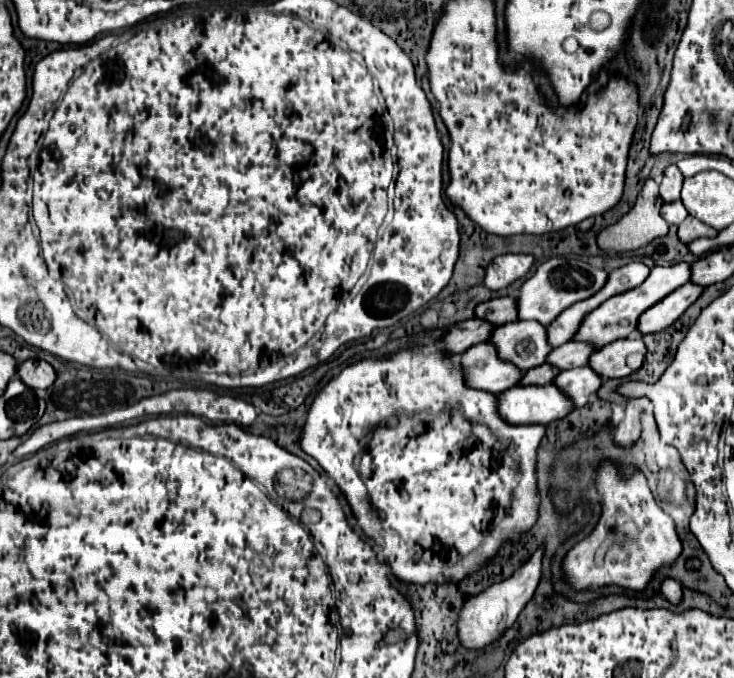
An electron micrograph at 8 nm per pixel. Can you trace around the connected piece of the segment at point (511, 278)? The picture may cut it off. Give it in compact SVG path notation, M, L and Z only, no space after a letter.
M512 253L500 255L488 265L484 285L492 291L504 289L512 285L516 279L522 279L532 269L532 265L534 265L532 255L512 255Z

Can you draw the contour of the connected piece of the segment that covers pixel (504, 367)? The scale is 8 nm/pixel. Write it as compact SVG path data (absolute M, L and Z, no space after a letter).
M478 343L462 355L466 383L474 389L502 393L520 383L524 371L496 355L494 343Z

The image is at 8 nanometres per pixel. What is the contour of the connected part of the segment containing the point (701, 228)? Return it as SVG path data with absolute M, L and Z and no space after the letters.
M688 217L688 219L684 219L684 223L678 225L678 237L680 237L680 241L686 243L686 245L688 245L690 241L698 239L698 237L716 237L716 233L718 233L716 229L704 225L702 221L698 221L698 219L694 219L694 217Z

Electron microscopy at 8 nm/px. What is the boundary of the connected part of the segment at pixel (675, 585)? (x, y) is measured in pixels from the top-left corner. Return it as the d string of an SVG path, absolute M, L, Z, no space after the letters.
M664 579L662 581L662 593L664 593L664 597L670 601L670 603L680 603L680 599L682 599L682 585L678 583L678 581L674 581L674 579Z

